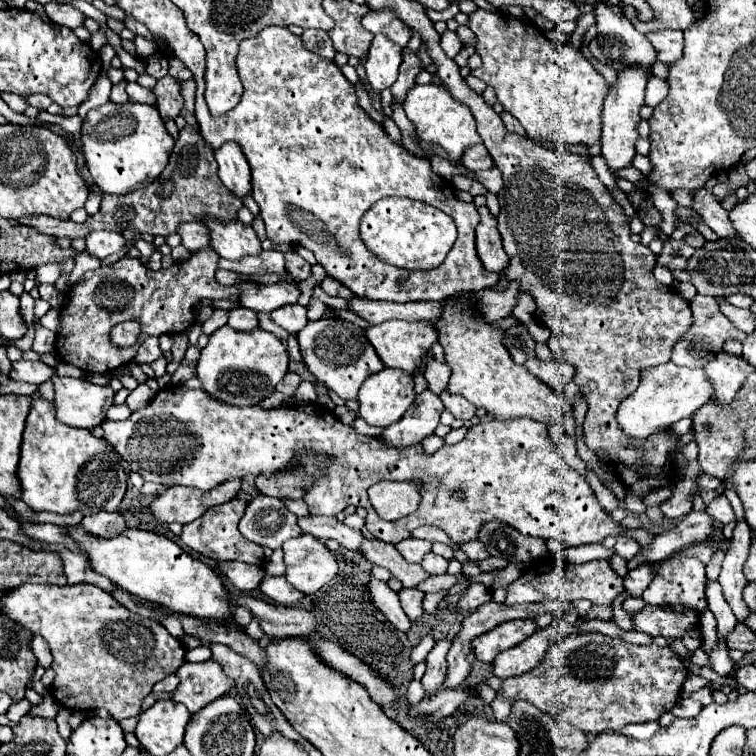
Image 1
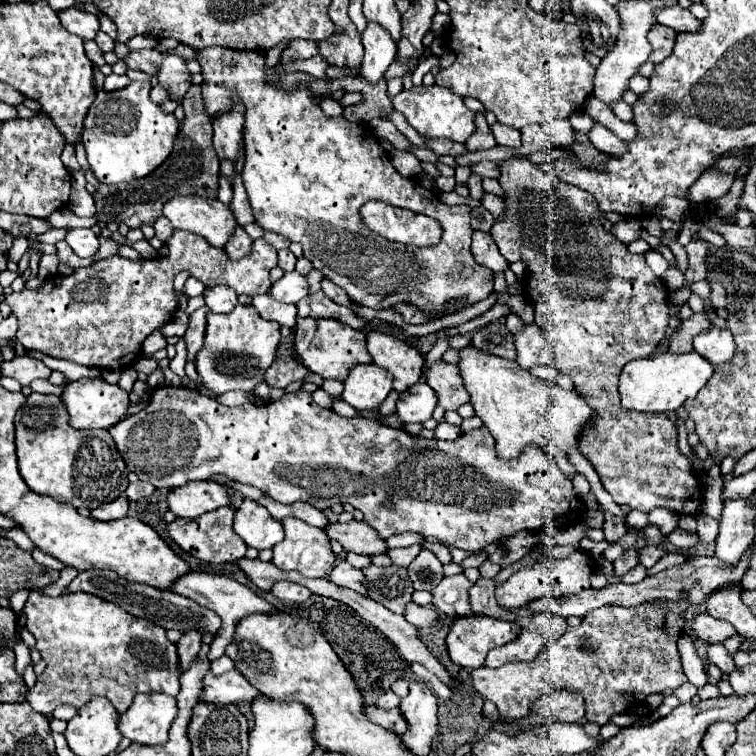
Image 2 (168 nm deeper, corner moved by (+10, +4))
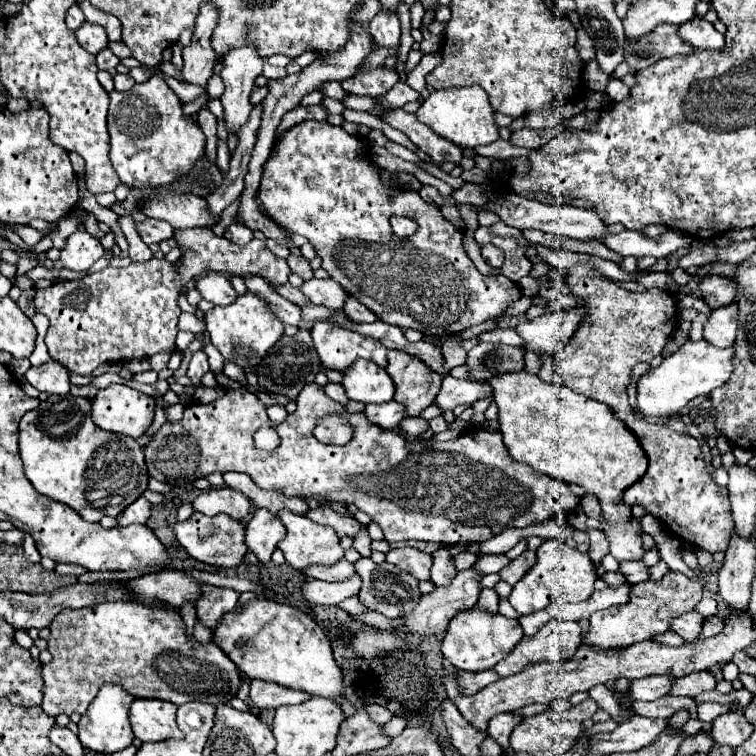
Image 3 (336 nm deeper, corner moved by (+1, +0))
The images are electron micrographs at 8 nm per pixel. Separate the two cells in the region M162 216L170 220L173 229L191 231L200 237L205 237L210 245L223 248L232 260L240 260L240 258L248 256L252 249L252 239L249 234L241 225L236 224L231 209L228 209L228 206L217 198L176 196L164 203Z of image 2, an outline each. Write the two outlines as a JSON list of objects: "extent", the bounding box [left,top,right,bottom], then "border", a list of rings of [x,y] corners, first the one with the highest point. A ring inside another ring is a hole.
[{"extent":[162,195,236,248],"border":[[[180,195],[164,203],[162,206],[162,216],[170,220],[172,228],[175,230],[191,231],[205,237],[210,245],[223,248],[227,245],[229,235],[232,235],[233,229],[236,228],[236,221],[232,216],[231,209],[224,205],[217,198],[200,196]]]},{"extent":[223,224,252,260],"border":[[[236,224],[232,235],[229,235],[227,245],[223,246],[229,258],[232,260],[240,260],[250,254],[252,249],[252,239],[241,225]]]}]

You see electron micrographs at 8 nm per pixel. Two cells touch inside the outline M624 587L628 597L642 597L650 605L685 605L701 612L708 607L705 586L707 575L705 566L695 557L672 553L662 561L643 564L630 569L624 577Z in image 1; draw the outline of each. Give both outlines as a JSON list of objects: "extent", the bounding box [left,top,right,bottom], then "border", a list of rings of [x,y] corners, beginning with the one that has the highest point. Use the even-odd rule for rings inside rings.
[{"extent":[642,553,708,612],"border":[[[672,553],[662,561],[649,564],[653,568],[651,585],[642,594],[642,599],[650,605],[685,605],[701,612],[708,607],[705,586],[707,575],[705,566],[695,557],[689,557],[679,553]]]},{"extent":[623,564,653,597],"border":[[[649,564],[630,569],[623,579],[628,597],[642,597],[644,590],[651,585],[652,579],[653,568]]]}]

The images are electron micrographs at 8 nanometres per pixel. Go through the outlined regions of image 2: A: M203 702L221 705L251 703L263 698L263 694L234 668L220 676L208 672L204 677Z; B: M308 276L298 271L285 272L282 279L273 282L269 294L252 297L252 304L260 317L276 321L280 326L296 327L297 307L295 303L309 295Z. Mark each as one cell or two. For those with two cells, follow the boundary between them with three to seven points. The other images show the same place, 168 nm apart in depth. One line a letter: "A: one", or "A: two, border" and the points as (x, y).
A: one
B: two, border (268, 294), (278, 300), (294, 304)

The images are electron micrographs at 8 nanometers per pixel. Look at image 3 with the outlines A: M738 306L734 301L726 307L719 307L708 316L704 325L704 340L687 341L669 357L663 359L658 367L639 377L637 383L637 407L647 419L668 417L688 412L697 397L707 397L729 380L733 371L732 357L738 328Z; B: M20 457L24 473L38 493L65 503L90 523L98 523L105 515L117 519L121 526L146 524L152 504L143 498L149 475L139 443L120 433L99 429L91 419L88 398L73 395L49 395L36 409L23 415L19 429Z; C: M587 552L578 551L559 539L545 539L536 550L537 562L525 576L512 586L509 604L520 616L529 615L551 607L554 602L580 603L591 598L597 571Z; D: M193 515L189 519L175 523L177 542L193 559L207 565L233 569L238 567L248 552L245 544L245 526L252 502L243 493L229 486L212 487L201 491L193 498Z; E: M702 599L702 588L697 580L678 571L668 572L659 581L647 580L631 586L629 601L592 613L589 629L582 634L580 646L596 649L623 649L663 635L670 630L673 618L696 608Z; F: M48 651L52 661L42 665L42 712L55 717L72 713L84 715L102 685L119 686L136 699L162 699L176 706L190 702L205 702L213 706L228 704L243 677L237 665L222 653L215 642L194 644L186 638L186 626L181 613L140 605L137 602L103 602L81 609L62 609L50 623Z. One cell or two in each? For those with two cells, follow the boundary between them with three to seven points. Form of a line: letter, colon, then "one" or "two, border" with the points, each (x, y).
A: two, border (703, 340), (720, 348), (733, 347)
B: two, border (142, 496), (133, 500), (116, 517)
C: one
D: two, border (195, 512), (207, 515), (222, 512), (243, 523)
E: one
F: one

